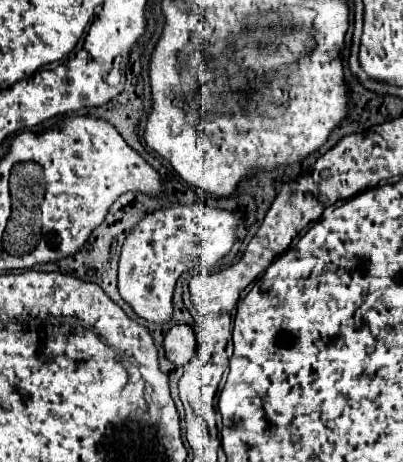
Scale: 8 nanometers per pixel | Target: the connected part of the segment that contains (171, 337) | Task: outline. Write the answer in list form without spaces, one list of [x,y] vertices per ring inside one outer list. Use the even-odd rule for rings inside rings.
[[[176,325],[168,331],[164,339],[164,349],[166,349],[166,359],[172,361],[174,365],[186,365],[194,351],[196,351],[196,339],[192,333],[192,327],[188,325]]]

